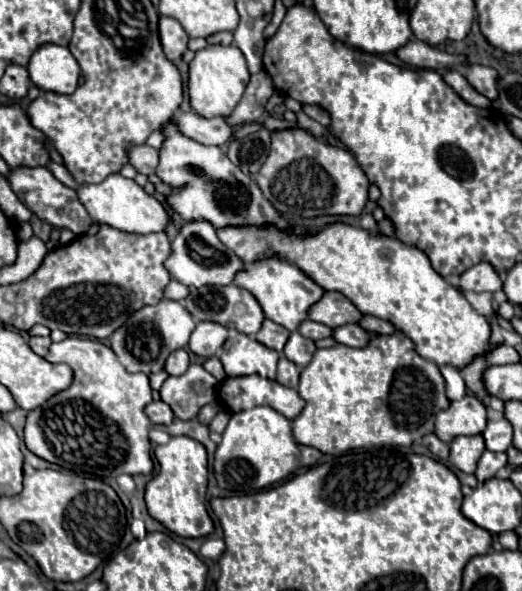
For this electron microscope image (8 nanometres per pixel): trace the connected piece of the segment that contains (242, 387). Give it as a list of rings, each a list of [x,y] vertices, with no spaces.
[[[256,373],[244,377],[226,377],[218,385],[216,397],[216,401],[230,413],[240,413],[256,405],[268,405],[282,413],[286,419],[294,419],[304,409],[304,399],[296,389],[264,379]]]

